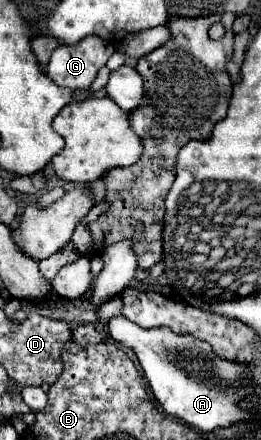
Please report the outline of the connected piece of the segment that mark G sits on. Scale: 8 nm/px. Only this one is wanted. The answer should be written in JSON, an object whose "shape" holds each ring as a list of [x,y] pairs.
{"shape":[[[88,36],[76,46],[58,46],[46,66],[46,74],[54,84],[70,88],[72,92],[88,90],[96,72],[108,62],[112,52],[112,44]]]}

